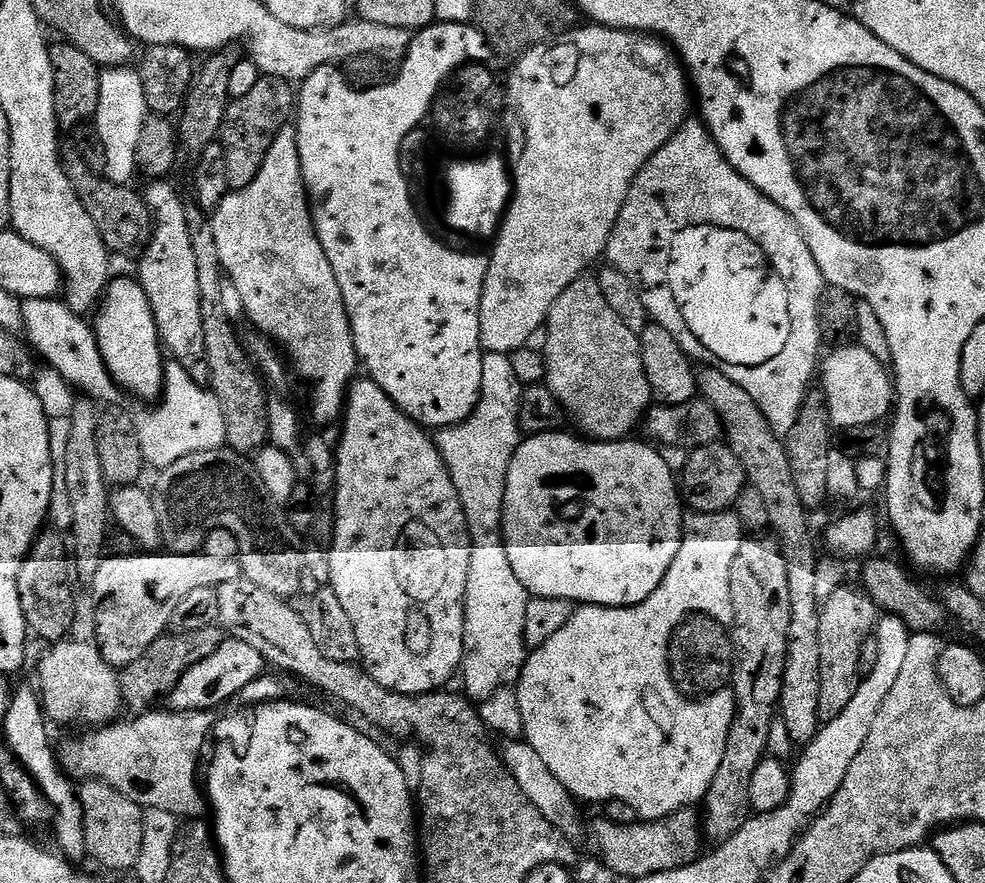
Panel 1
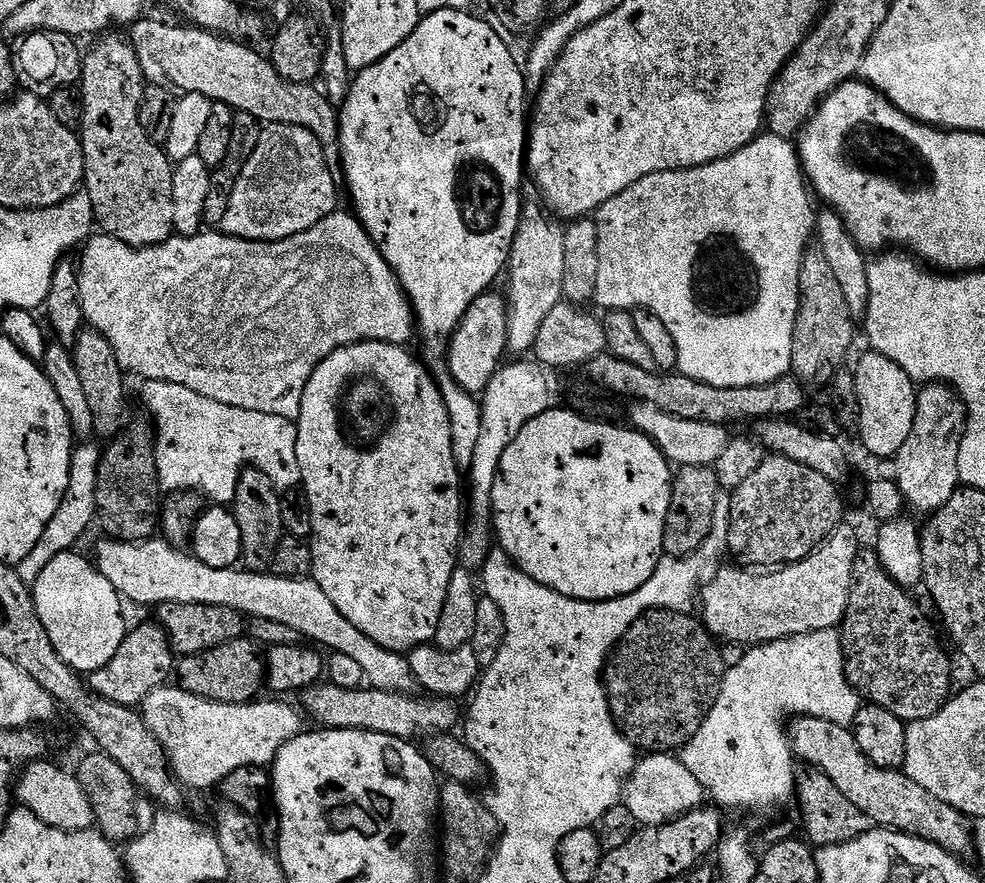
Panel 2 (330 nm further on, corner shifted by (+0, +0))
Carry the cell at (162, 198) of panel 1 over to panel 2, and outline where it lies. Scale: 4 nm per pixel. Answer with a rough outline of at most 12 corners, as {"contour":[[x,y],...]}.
{"contour":[[127,39],[82,56],[82,188],[103,235],[174,235],[174,164],[142,130]]}

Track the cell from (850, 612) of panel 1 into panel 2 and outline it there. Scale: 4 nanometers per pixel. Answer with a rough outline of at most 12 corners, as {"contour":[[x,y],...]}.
{"contour":[[861,547],[838,629],[861,697],[905,722],[954,692],[927,614]]}

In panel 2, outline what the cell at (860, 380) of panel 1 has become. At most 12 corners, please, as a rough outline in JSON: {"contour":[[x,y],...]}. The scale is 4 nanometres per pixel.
{"contour":[[871,350],[854,365],[860,440],[894,458],[914,430],[918,388]]}

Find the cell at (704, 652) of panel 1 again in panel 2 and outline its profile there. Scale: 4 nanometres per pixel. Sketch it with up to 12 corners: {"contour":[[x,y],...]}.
{"contour":[[645,610],[602,669],[616,727],[683,749],[724,681],[697,617]]}

